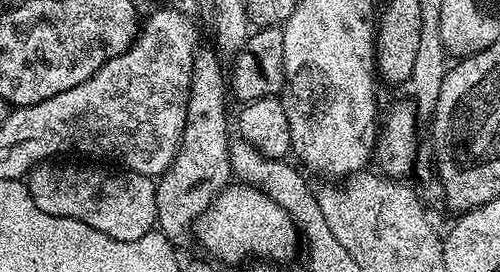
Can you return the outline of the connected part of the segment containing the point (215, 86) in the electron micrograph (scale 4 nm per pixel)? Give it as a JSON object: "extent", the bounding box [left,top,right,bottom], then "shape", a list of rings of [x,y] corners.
{"extent":[157,49,233,244],"shape":[[[198,49],[193,56],[193,76],[189,89],[189,103],[187,104],[187,120],[183,128],[181,146],[177,150],[175,160],[168,172],[160,175],[157,182],[157,226],[160,233],[167,235],[174,244],[185,242],[191,238],[191,231],[196,227],[201,217],[208,211],[209,205],[218,194],[230,185],[233,169],[229,163],[229,126],[231,130],[231,116],[225,111],[225,90],[227,94],[227,74],[221,71],[222,59],[216,49]]]}

